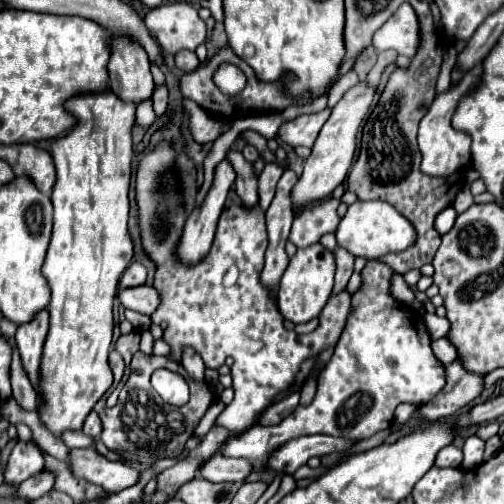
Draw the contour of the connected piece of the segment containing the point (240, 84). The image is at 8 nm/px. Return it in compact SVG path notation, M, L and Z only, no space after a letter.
M223 63L218 67L213 80L216 86L228 96L240 94L240 90L244 90L244 82L246 82L244 72L238 66L232 66L229 63Z

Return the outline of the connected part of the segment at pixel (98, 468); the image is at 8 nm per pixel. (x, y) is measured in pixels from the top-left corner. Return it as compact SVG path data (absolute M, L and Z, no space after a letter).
M94 448L68 450L68 460L72 474L76 478L88 480L106 492L118 492L132 486L138 480L138 470L126 466L124 462L112 462L98 454Z

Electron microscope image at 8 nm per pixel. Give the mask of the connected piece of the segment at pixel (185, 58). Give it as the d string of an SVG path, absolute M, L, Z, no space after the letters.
M180 50L180 52L174 56L174 62L176 62L176 66L178 66L180 70L184 70L184 72L192 72L192 70L196 70L196 68L200 66L200 60L192 50Z

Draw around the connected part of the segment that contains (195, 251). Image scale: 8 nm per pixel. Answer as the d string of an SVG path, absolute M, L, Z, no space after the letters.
M222 160L216 166L214 184L212 184L206 200L202 202L202 206L198 210L194 210L188 216L188 220L184 224L184 232L182 232L178 250L176 250L180 264L194 266L196 262L204 260L204 256L212 248L218 216L224 208L226 194L228 194L230 186L234 184L234 180L236 180L236 172L234 172L232 164L228 160Z

